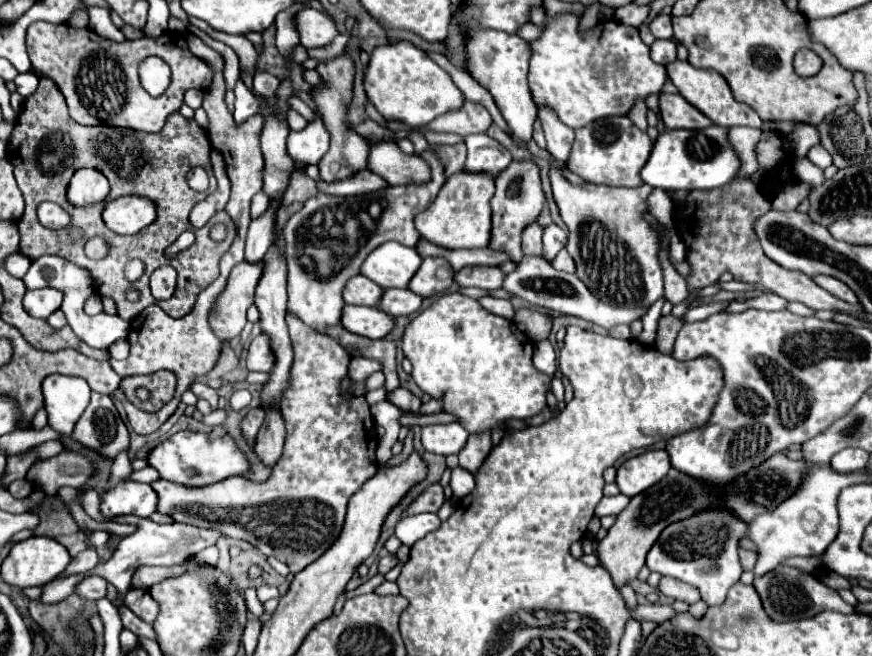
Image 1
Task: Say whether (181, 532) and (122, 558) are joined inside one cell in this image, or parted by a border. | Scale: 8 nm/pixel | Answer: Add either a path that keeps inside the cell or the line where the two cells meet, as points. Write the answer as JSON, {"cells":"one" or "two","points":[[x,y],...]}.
{"cells":"one","points":[[158,543],[132,557]]}

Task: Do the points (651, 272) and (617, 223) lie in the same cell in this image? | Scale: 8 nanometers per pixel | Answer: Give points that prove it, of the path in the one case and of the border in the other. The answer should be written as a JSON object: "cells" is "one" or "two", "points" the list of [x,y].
{"cells":"one","points":[[633,244]]}

